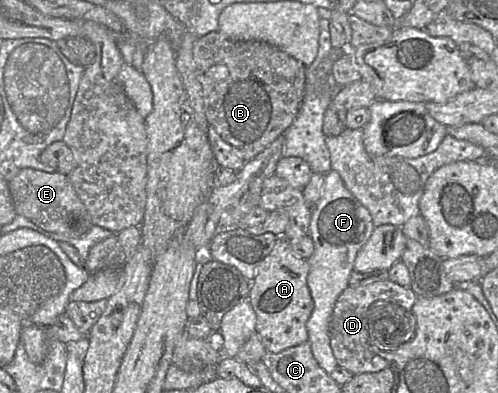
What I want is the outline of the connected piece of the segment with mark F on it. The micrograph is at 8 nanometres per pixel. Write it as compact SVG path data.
M333 169L325 174L322 197L312 208L309 235L314 242L314 253L307 260L310 265L307 284L314 301L314 310L307 322L308 342L318 364L331 374L338 367L329 335L335 303L349 286L357 254L376 227L369 210L347 189L339 173Z

